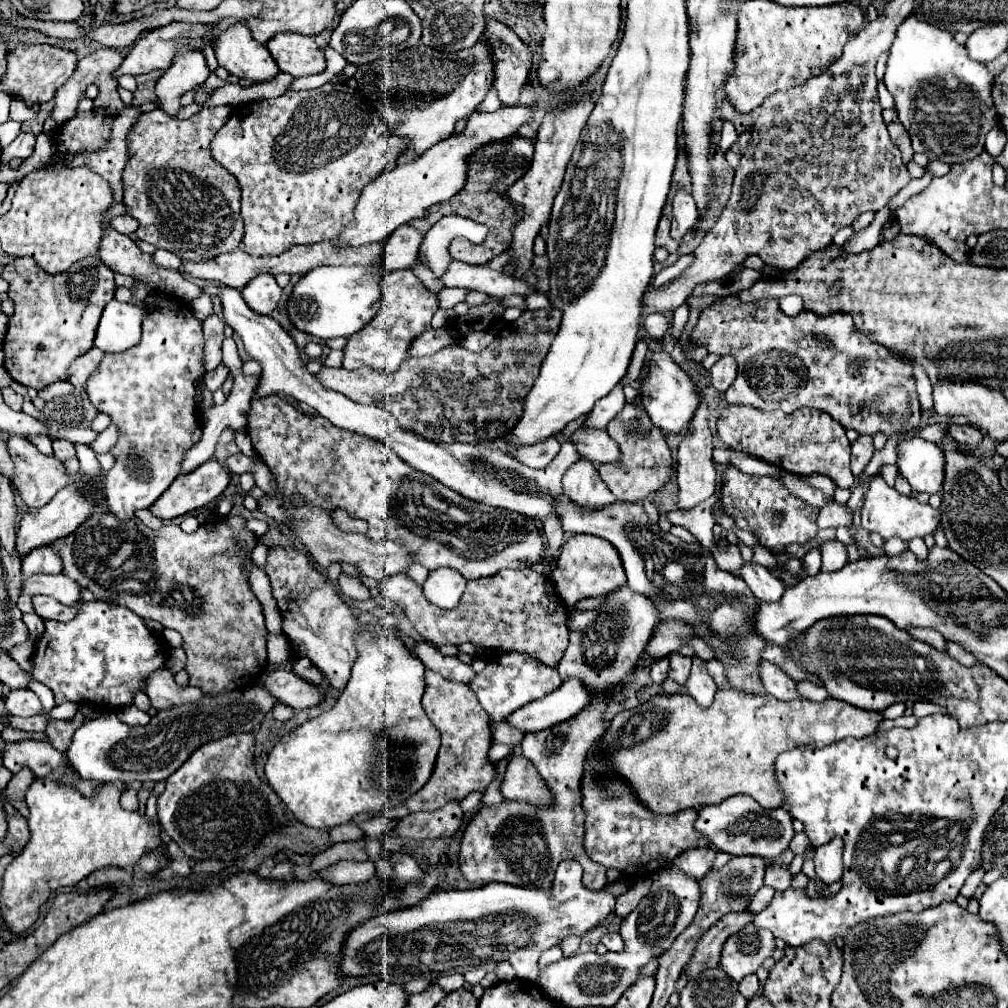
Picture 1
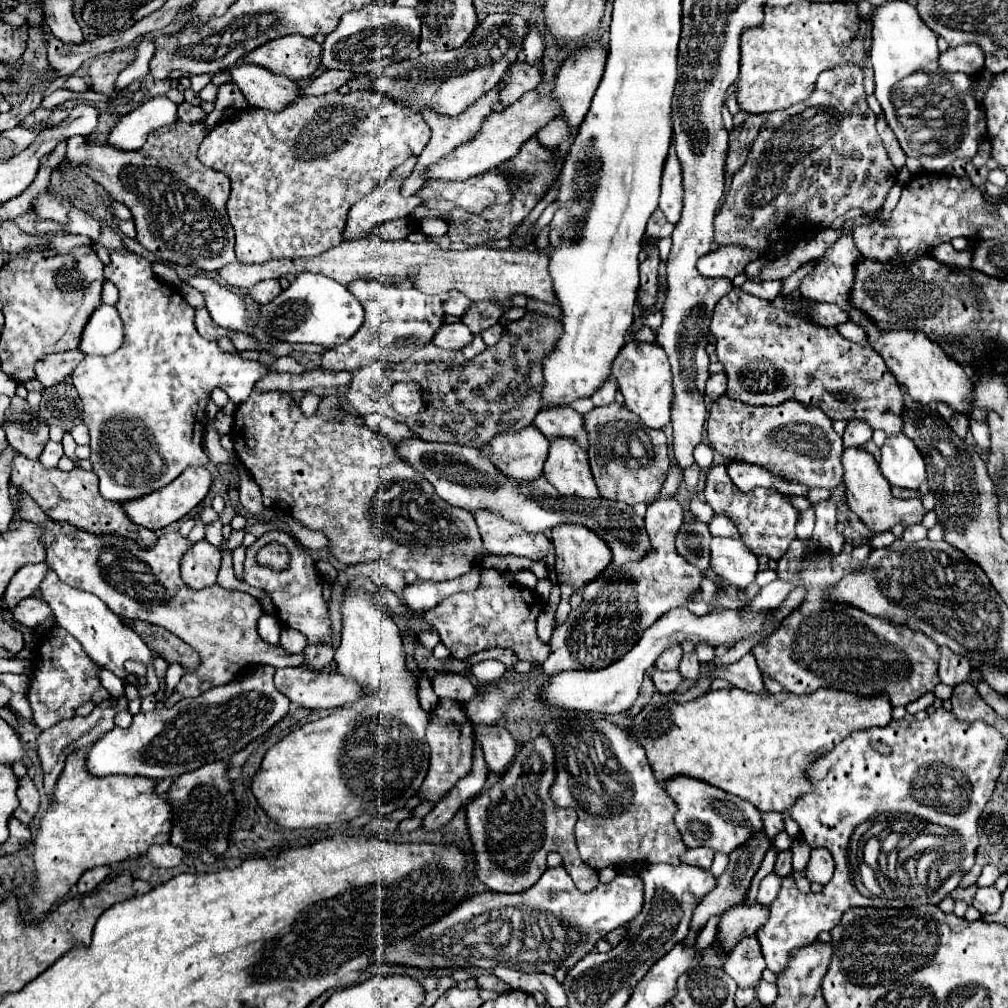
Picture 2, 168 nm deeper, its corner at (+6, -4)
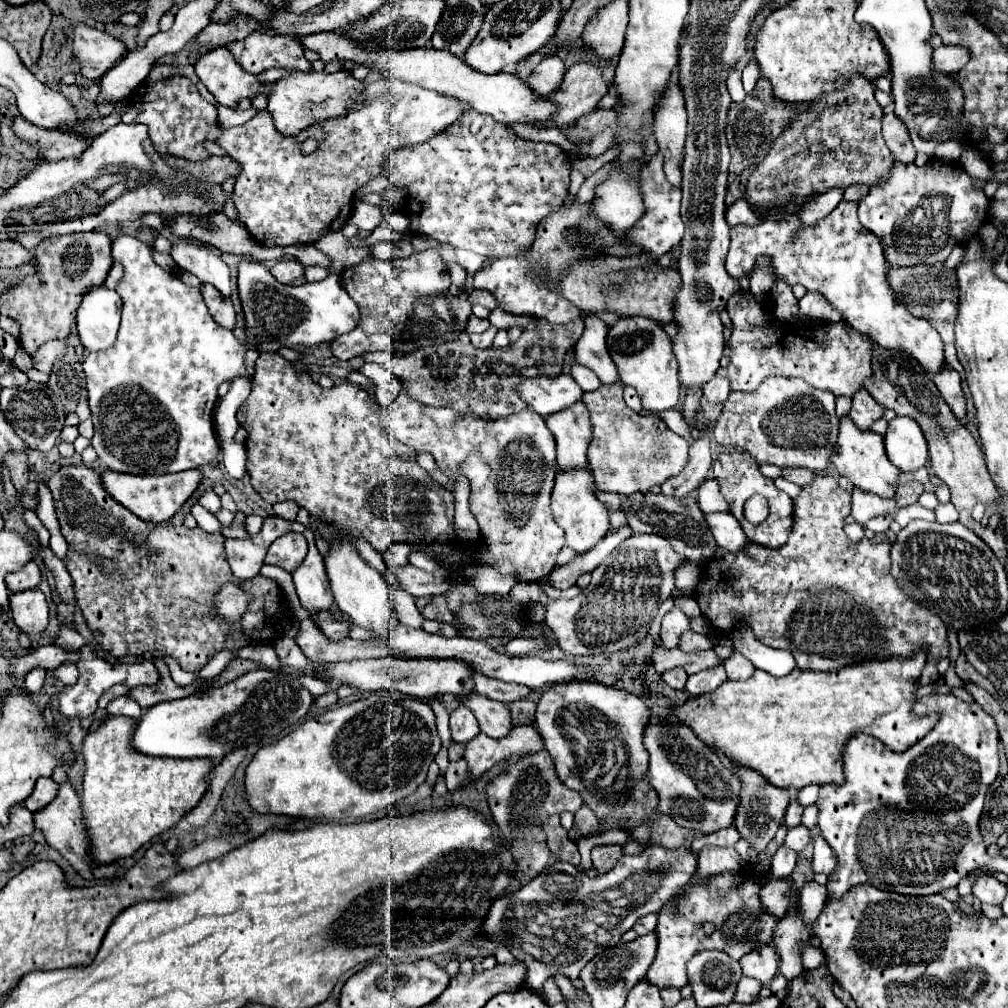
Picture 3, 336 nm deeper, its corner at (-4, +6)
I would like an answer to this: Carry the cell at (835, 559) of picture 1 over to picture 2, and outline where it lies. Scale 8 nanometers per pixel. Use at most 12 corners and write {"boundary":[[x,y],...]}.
{"boundary":[[813,507],[799,513],[797,537],[809,539],[815,525]]}

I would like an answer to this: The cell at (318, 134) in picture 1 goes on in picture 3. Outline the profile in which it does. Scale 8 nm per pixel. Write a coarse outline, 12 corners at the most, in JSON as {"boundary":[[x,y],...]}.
{"boundary":[[365,83],[309,155],[269,111],[221,129],[233,203],[265,247],[315,243],[393,151],[461,101]]}

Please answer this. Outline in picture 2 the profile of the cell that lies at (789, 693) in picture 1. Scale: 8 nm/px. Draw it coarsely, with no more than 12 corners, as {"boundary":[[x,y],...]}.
{"boundary":[[751,653],[729,665],[701,663],[701,675],[765,691]]}

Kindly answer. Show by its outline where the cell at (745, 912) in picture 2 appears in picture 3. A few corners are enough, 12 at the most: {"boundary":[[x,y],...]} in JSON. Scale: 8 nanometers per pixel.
{"boundary":[[771,879],[761,887],[765,913],[783,917],[789,907],[789,881]]}

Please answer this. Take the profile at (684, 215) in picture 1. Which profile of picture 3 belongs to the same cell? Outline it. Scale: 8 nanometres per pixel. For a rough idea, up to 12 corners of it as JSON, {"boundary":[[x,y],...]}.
{"boundary":[[677,69],[653,129],[667,181],[681,187],[687,113]]}

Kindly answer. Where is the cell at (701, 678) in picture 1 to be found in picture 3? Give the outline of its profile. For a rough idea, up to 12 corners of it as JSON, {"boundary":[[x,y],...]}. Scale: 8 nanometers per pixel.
{"boundary":[[695,631],[683,633],[679,649],[695,653],[711,649],[711,639]]}

